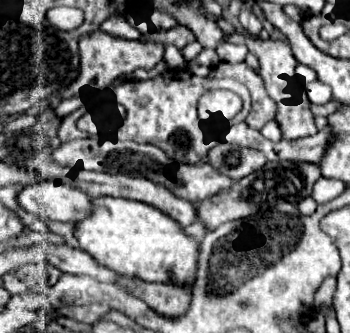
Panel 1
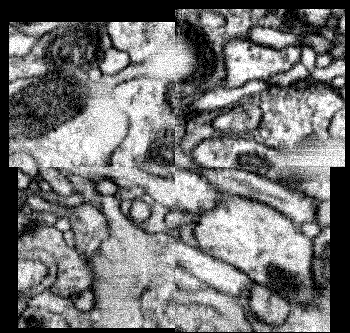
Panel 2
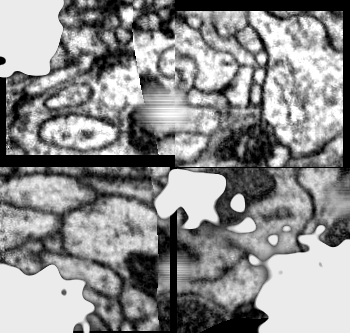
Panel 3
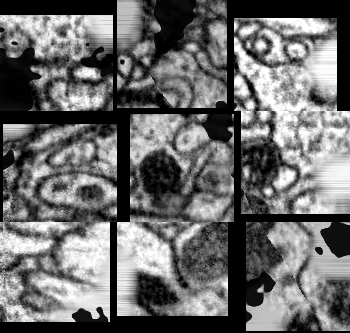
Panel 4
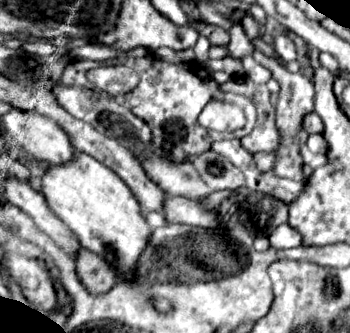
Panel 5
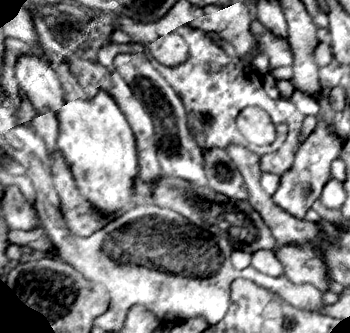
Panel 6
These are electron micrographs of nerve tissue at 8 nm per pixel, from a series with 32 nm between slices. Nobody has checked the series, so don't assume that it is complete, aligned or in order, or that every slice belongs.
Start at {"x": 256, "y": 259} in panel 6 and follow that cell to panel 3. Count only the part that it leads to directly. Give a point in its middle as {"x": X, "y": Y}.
{"x": 280, "y": 157}

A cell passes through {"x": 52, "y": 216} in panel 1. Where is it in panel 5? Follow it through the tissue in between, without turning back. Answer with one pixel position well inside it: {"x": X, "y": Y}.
{"x": 41, "y": 138}

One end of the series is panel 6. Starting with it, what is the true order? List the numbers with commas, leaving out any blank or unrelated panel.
6, 1, 5, 2, 4, 3

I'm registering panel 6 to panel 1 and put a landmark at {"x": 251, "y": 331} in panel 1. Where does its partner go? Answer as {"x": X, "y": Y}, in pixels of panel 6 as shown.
{"x": 108, "y": 301}

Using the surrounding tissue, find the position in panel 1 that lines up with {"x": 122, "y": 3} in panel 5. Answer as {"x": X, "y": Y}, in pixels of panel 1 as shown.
{"x": 80, "y": 46}

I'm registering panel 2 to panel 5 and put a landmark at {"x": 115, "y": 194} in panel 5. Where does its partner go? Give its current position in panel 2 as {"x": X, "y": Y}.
{"x": 262, "y": 219}

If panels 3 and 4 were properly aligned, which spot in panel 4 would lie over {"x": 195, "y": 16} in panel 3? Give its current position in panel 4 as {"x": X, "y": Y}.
{"x": 191, "y": 41}

